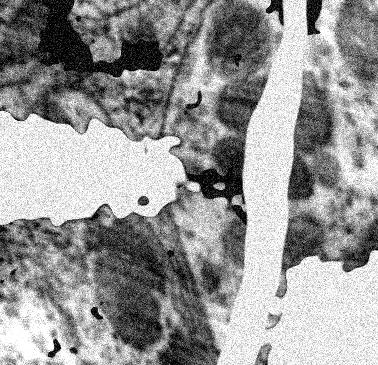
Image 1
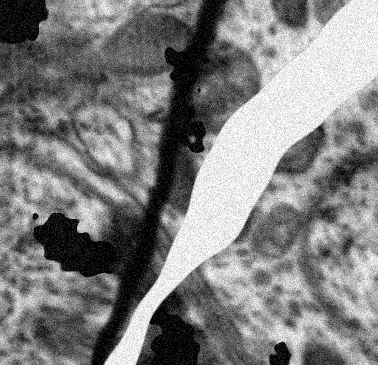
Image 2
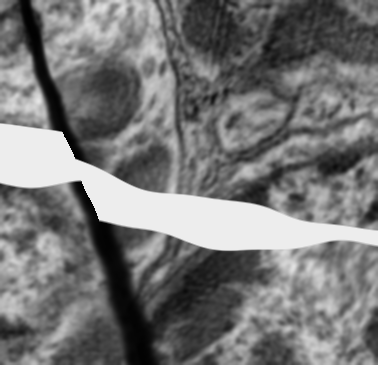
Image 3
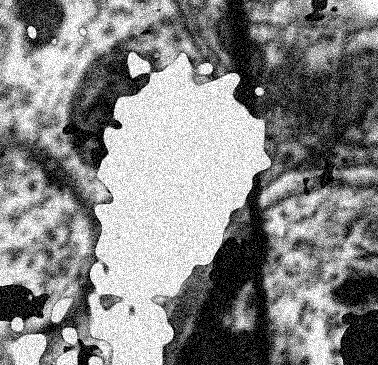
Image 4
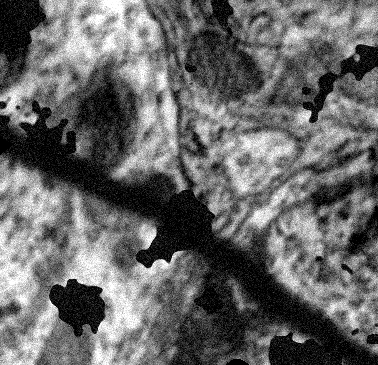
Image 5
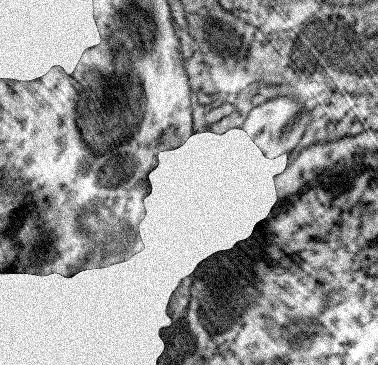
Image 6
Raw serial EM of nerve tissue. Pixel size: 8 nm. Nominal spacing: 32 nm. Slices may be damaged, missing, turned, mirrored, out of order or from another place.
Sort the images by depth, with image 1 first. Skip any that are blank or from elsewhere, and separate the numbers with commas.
1, 6, 3, 5, 2, 4

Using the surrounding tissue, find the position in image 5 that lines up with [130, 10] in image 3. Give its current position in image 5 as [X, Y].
[128, 25]

